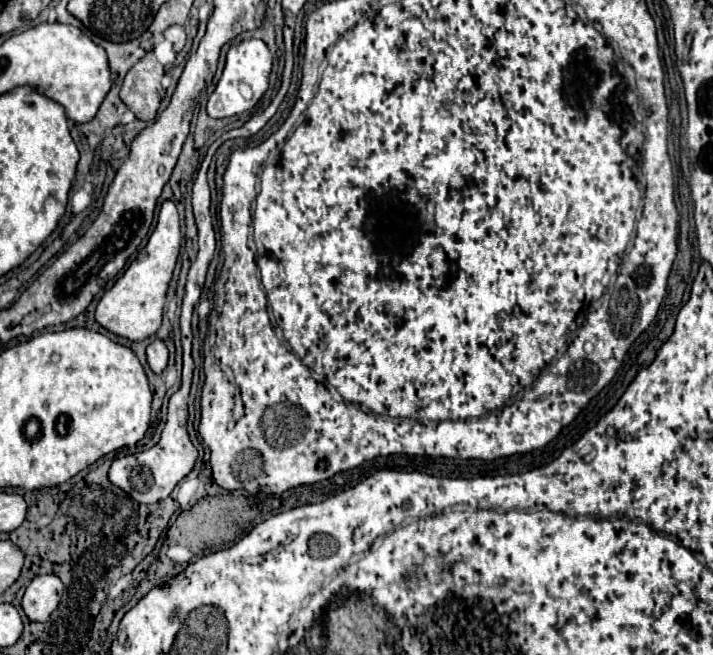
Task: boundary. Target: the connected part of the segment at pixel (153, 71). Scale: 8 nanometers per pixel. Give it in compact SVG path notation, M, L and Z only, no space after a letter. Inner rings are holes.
M148 52L138 64L130 68L120 88L120 100L126 104L128 110L134 112L138 120L150 122L156 118L166 92L162 90L162 76L164 68L156 60L152 52Z

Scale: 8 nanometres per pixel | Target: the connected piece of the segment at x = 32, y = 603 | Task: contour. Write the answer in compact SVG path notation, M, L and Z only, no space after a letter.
M54 574L36 576L22 598L22 610L24 614L34 622L46 622L50 618L50 612L54 612L60 604L64 592L64 584Z

